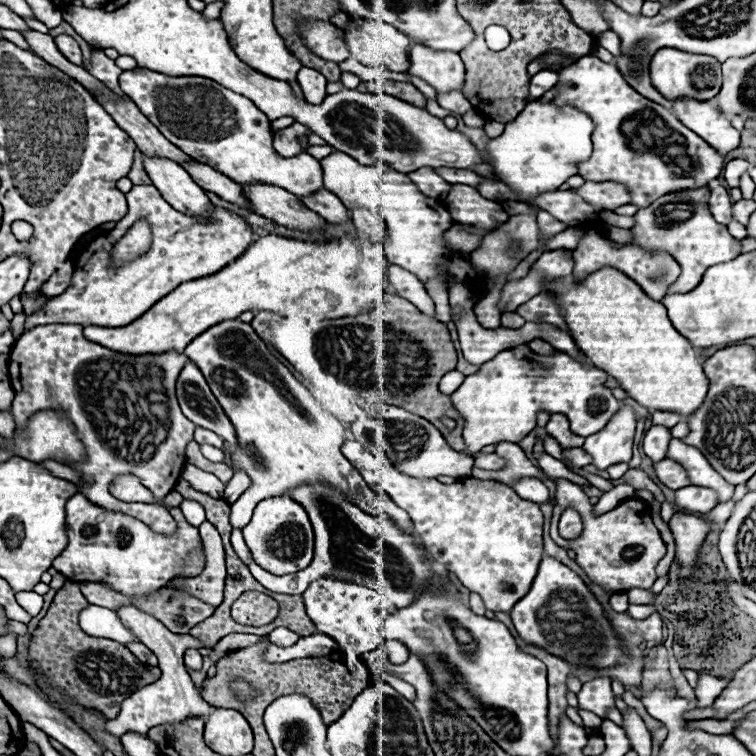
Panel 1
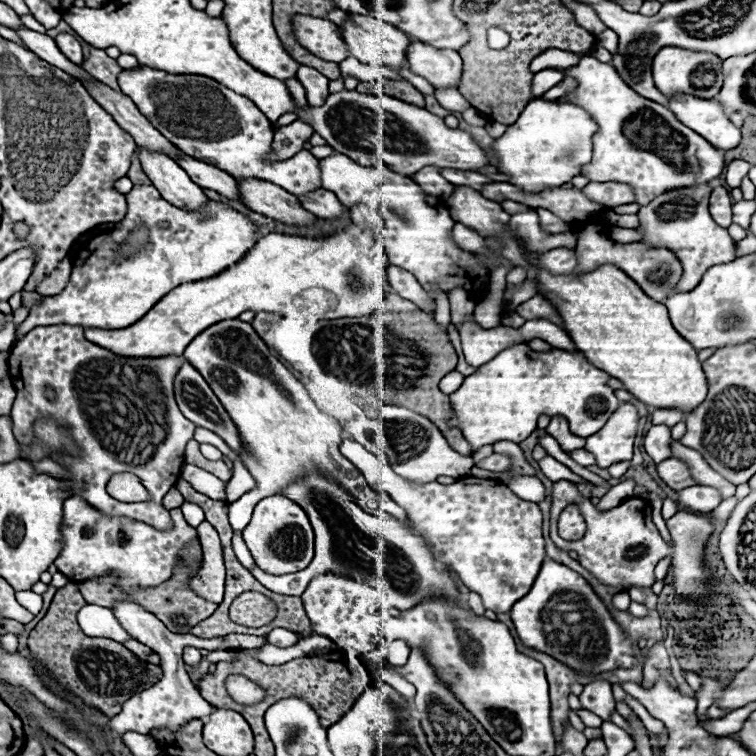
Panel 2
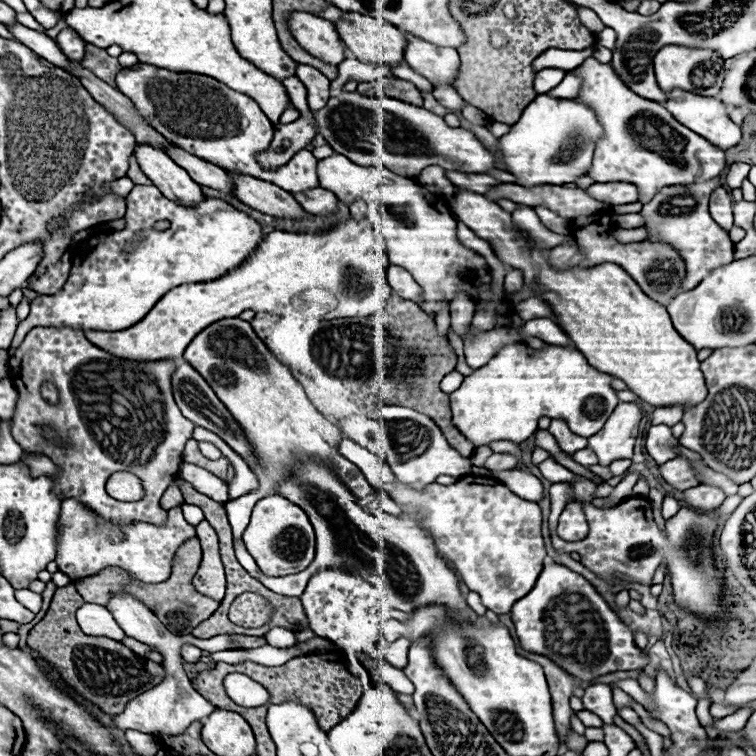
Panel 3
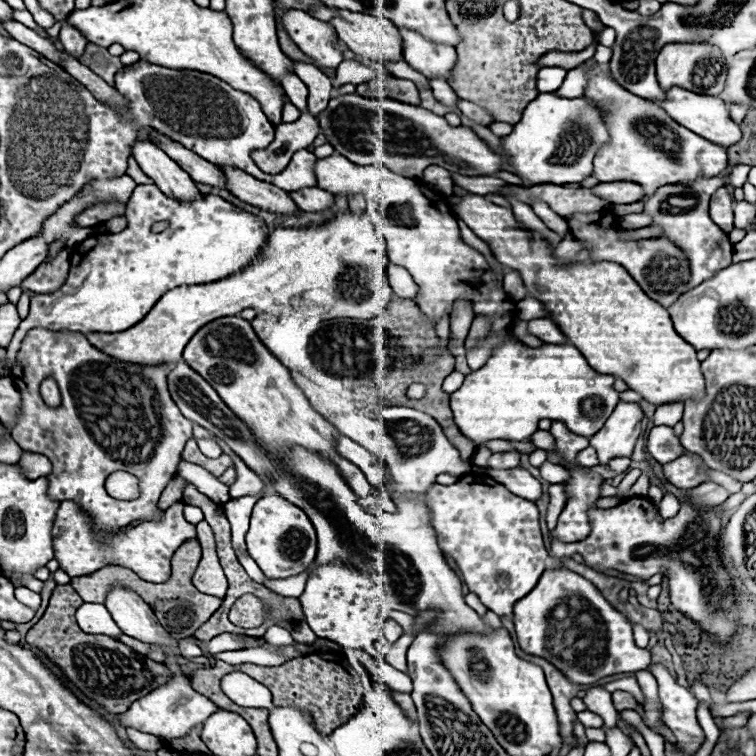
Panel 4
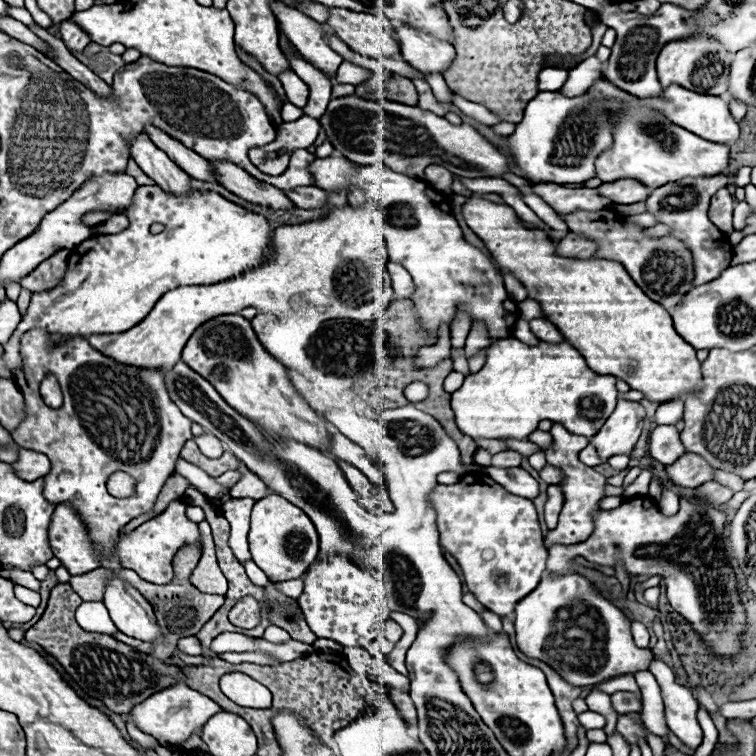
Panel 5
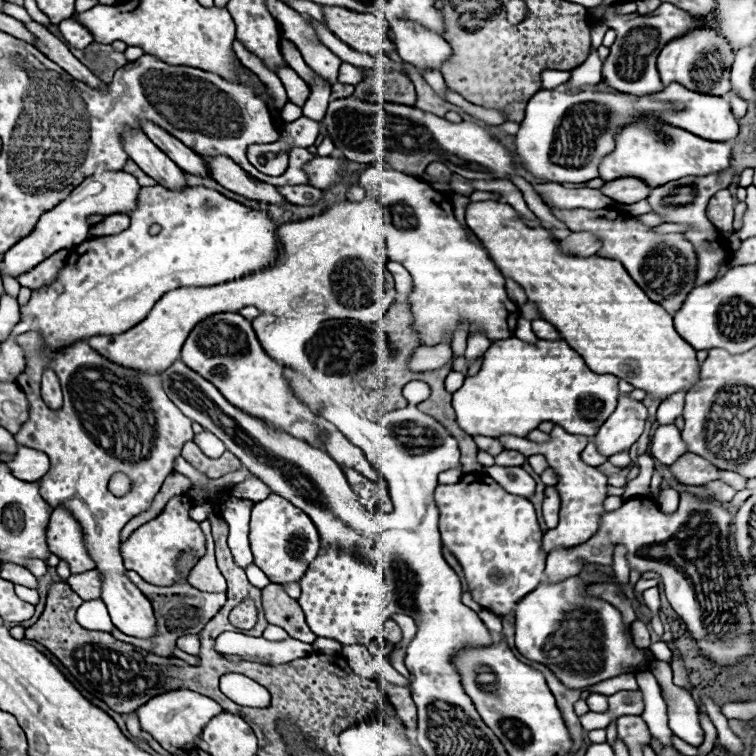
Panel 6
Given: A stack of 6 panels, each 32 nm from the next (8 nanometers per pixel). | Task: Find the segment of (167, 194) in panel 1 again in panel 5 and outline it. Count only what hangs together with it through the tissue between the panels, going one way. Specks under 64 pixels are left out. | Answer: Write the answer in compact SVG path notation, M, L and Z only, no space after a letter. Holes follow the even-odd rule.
M140 132L128 142L128 152L130 158L134 158L136 164L150 178L154 178L162 190L174 194L188 194L192 190L188 182L190 176L182 172L160 148L156 148L144 132Z

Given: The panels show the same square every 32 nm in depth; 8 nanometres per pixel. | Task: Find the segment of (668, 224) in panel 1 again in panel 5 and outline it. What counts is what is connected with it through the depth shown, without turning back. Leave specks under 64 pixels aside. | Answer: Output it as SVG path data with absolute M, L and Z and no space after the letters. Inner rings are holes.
M730 172L716 174L716 176L704 176L704 178L702 176L684 178L684 180L670 182L670 184L664 184L664 186L656 188L646 198L648 212L652 212L658 218L658 222L674 226L672 234L682 238L682 242L686 242L688 248L692 250L692 256L694 256L694 286L706 284L706 280L714 280L724 268L730 266L732 246L726 242L726 236L706 216L706 206L708 206L710 198L720 188L726 188L730 182L732 182Z

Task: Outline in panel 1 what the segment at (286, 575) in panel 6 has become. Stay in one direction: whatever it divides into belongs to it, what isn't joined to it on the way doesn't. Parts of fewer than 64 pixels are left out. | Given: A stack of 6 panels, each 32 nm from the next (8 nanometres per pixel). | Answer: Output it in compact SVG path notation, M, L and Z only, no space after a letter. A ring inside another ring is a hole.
M274 496L262 500L256 506L250 524L244 528L244 540L254 556L254 562L266 572L280 576L304 570L310 564L314 552L314 532L308 514L298 502L290 500L288 496Z

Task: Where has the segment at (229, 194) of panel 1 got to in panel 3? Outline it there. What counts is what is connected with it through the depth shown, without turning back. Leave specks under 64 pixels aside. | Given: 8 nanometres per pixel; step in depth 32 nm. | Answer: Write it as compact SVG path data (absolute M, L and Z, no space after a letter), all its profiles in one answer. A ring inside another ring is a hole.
M168 142L168 146L166 146L164 152L166 152L176 164L180 164L180 166L190 174L190 178L192 178L196 184L210 186L210 188L216 188L216 190L222 190L222 192L232 194L230 178L228 178L228 174L226 174L222 168L218 168L218 166L206 162L206 160L200 160L198 156L182 150L180 146L176 146L176 144L172 144L172 142Z

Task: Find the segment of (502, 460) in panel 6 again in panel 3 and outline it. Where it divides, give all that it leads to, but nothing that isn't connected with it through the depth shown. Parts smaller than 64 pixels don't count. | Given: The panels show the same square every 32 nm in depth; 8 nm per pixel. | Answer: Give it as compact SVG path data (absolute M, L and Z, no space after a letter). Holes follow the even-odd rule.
M492 454L486 460L484 468L488 468L488 470L510 470L510 468L516 468L516 464L518 464L518 458L514 454Z

